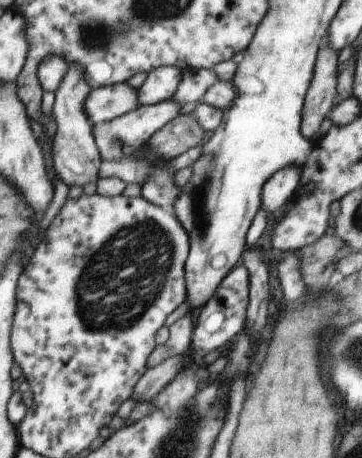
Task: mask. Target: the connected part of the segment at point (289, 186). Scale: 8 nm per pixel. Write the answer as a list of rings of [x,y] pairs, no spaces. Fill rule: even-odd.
[[[286,165],[270,175],[260,189],[260,200],[264,210],[276,215],[277,208],[292,198],[293,190],[297,188],[300,171],[301,168],[296,165]]]

